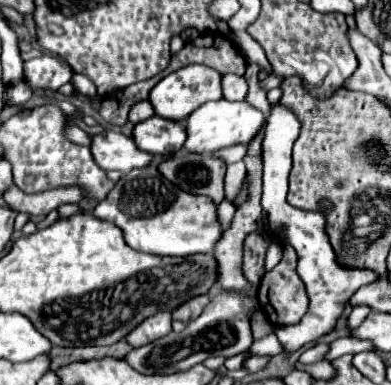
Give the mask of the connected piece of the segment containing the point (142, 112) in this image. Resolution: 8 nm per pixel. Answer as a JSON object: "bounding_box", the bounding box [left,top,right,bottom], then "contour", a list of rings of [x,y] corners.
{"bounding_box":[128,101,154,123],"contour":[[[140,101],[140,103],[132,105],[132,109],[128,113],[128,121],[130,123],[140,123],[142,119],[150,119],[150,115],[154,115],[152,105],[148,101]]]}

